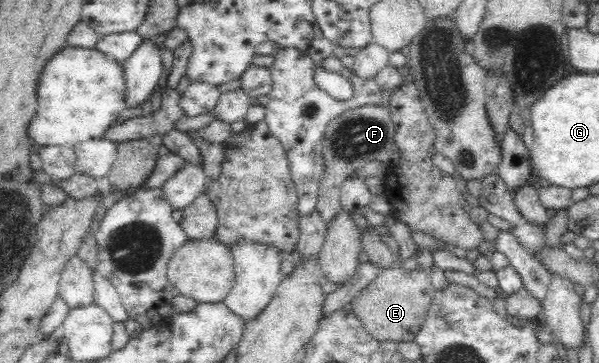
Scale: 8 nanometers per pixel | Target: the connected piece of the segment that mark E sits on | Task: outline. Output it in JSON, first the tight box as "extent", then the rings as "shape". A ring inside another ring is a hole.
{"extent":[352,265,437,341],"shape":[[[403,265],[381,269],[375,280],[359,291],[352,301],[352,311],[376,340],[415,341],[437,291],[431,281],[427,270],[410,270]]]}

